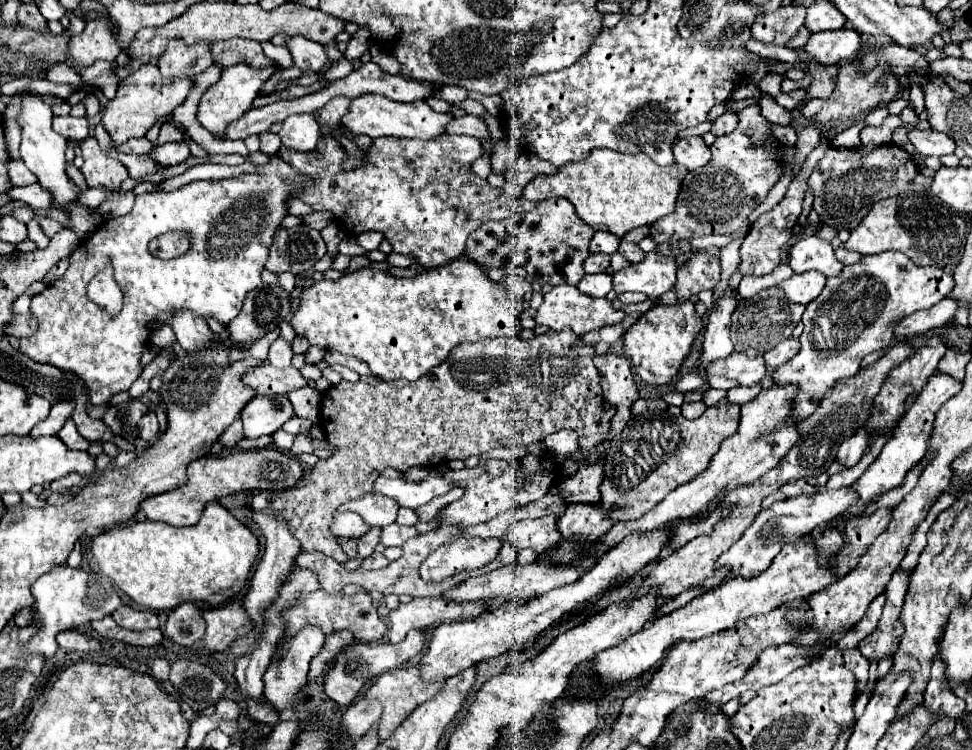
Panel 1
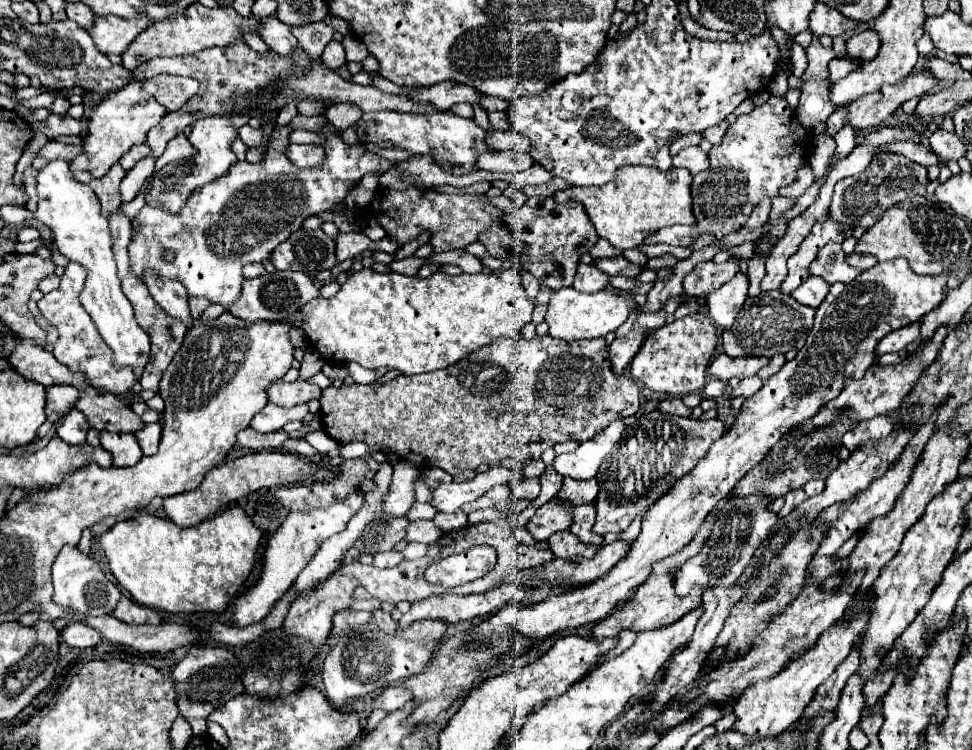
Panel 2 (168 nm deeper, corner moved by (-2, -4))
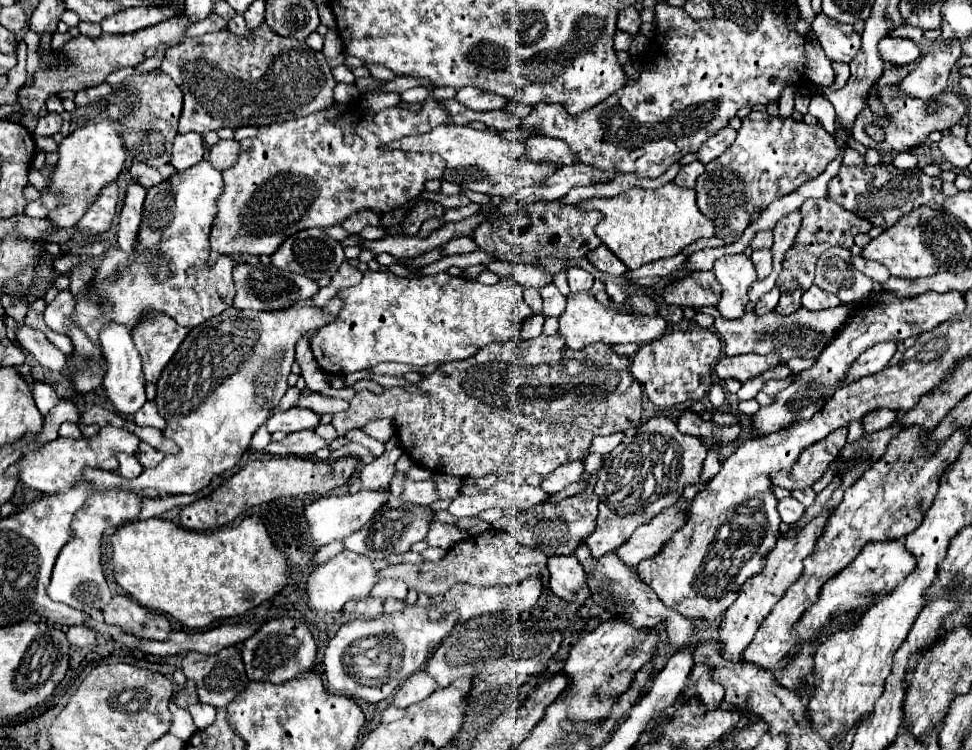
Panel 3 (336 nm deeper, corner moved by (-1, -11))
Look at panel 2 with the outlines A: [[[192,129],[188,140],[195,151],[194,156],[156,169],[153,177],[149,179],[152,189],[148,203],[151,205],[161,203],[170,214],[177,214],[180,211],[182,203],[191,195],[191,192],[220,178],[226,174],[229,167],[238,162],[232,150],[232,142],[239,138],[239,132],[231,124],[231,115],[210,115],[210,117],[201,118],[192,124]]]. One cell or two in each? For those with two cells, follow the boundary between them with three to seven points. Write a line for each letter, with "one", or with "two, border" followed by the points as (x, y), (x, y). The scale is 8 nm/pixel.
A: one

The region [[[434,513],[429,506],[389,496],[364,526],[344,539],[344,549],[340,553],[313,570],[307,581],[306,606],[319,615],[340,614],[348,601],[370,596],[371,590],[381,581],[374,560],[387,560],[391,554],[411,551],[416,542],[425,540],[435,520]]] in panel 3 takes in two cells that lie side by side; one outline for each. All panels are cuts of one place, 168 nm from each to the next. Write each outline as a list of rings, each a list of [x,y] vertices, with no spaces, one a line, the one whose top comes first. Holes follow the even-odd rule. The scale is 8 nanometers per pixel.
[[[389,496],[386,503],[364,526],[344,539],[344,548],[363,554],[372,560],[387,560],[391,554],[406,553],[411,551],[416,542],[425,540],[430,524],[435,520],[434,513],[435,511],[429,506],[415,505],[404,499]]]
[[[342,549],[328,563],[320,565],[310,574],[306,587],[306,606],[319,615],[340,614],[348,601],[370,596],[371,590],[381,581],[373,563],[374,560],[363,554]]]

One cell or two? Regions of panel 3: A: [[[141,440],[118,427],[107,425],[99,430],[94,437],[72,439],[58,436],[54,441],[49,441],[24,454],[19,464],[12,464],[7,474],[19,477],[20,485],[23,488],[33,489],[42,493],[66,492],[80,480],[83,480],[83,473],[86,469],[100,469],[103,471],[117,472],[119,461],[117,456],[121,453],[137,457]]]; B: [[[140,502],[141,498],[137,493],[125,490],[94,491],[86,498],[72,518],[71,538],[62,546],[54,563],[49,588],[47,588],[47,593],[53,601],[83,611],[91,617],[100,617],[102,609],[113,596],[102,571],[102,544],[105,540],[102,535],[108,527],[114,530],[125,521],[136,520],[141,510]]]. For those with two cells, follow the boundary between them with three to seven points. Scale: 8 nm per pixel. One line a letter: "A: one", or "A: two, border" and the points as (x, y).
A: one
B: one

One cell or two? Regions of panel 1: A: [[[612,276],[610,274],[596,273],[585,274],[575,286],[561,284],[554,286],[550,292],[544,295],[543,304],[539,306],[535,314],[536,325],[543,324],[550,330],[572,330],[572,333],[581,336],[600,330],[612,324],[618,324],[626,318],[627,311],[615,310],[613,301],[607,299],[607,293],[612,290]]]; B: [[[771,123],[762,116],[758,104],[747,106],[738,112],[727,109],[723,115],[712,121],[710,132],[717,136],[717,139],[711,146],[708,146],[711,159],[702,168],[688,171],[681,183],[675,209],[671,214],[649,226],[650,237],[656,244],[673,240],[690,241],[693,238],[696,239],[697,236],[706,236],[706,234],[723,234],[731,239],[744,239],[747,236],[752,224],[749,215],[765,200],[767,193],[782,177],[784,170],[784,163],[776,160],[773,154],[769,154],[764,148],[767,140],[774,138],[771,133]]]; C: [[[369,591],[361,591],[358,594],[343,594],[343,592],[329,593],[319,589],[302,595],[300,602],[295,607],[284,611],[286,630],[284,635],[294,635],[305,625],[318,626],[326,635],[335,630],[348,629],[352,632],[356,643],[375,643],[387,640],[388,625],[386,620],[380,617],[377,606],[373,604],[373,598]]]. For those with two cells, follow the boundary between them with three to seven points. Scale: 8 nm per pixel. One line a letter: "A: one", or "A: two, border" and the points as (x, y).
A: two, border (576, 284), (587, 295), (605, 297)
B: two, border (736, 112), (737, 123), (734, 128), (729, 133), (717, 137)
C: one

